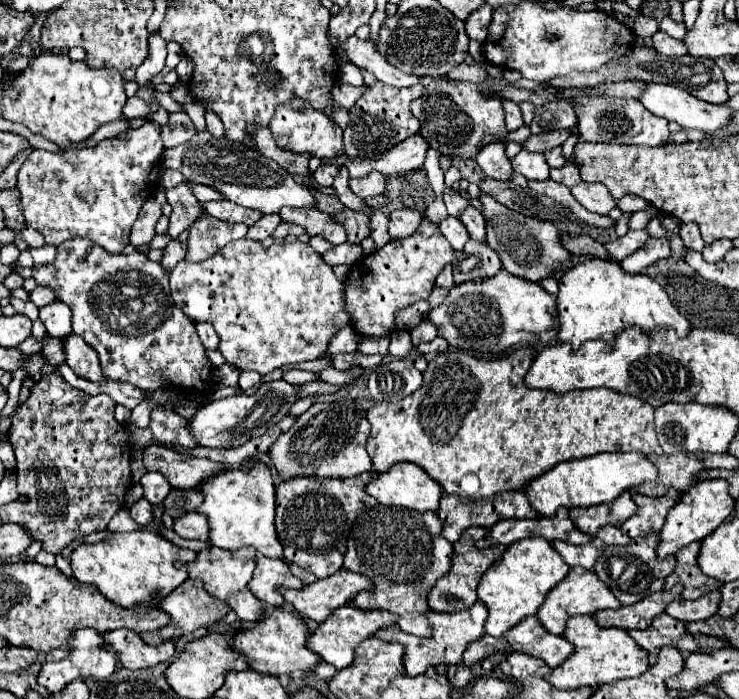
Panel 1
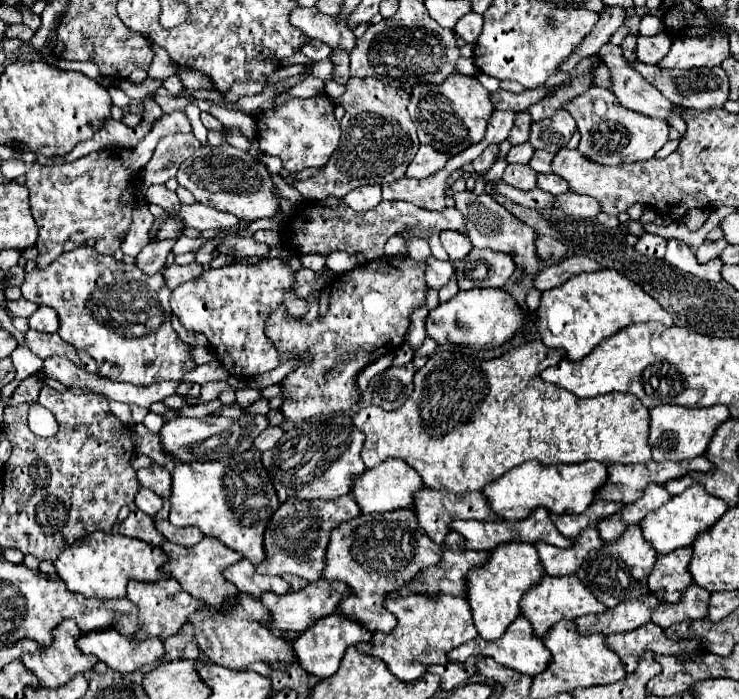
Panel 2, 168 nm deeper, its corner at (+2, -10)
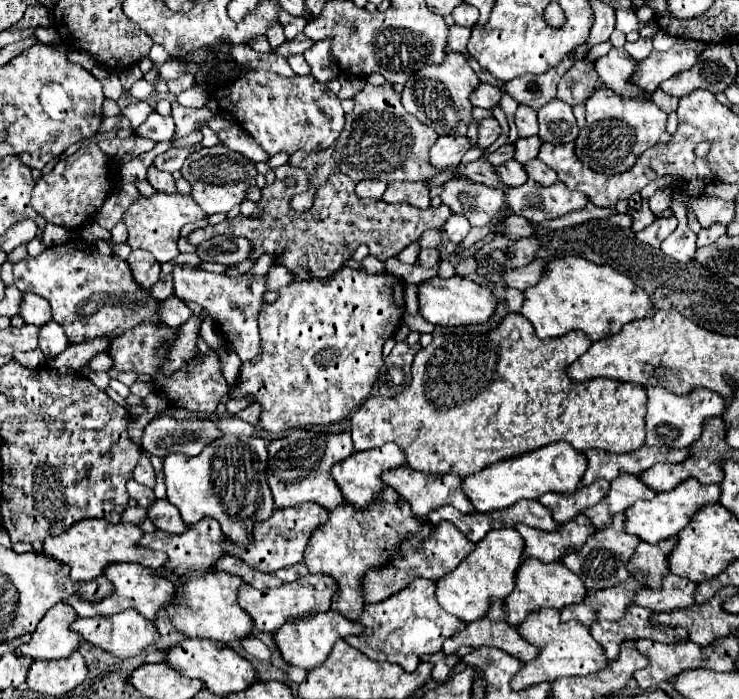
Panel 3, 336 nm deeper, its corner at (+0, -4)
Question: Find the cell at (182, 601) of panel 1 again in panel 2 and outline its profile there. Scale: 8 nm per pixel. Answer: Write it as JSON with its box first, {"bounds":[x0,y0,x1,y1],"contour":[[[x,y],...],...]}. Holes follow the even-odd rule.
{"bounds":[117,578,203,640],"contour":[[[173,578],[157,582],[129,582],[127,598],[137,606],[137,614],[117,614],[117,630],[135,638],[157,636],[163,640],[171,634],[177,634],[181,626],[189,622],[189,616],[203,606],[201,600],[181,590],[181,586]]]}

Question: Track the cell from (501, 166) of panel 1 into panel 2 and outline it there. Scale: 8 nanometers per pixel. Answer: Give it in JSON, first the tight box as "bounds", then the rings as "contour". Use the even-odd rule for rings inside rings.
{"bounds":[473,144,499,174],"contour":[[[491,144],[491,146],[487,146],[487,148],[473,160],[473,168],[475,168],[475,172],[485,174],[485,172],[493,166],[497,152],[499,152],[499,144]]]}

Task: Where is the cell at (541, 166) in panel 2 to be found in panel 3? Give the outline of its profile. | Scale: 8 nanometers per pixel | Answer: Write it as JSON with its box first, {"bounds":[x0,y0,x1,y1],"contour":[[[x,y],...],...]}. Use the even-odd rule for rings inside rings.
{"bounds":[515,136,543,164],"contour":[[[539,136],[517,138],[517,140],[515,140],[515,146],[517,146],[517,152],[515,152],[515,160],[519,160],[521,164],[527,164],[529,160],[537,158],[541,144],[543,144],[543,142],[539,140]]]}

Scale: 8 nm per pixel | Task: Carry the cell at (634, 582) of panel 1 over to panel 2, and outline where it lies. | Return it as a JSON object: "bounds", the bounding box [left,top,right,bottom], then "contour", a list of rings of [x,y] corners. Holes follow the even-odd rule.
{"bounds":[575,524,657,608],"contour":[[[633,524],[629,526],[629,530],[625,530],[621,538],[617,538],[617,542],[609,542],[609,544],[603,544],[599,550],[591,550],[585,562],[577,568],[575,576],[587,586],[587,590],[599,602],[603,602],[607,608],[615,608],[619,602],[649,594],[647,574],[651,572],[655,558],[657,558],[657,552],[653,550],[653,546],[649,546],[649,542],[645,542],[641,528]]]}

